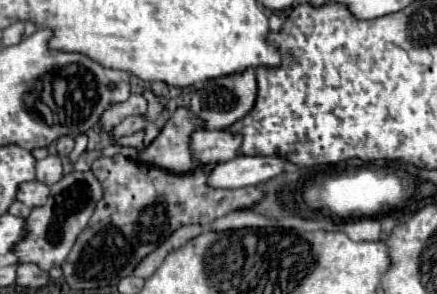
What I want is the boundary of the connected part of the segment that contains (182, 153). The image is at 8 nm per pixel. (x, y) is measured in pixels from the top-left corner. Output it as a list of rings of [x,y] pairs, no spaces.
[[[179,106],[163,126],[159,136],[139,152],[139,162],[179,174],[191,172],[195,164],[191,160],[189,146],[191,136],[197,130],[203,130],[203,120],[199,120],[199,116],[191,112],[191,108]]]

